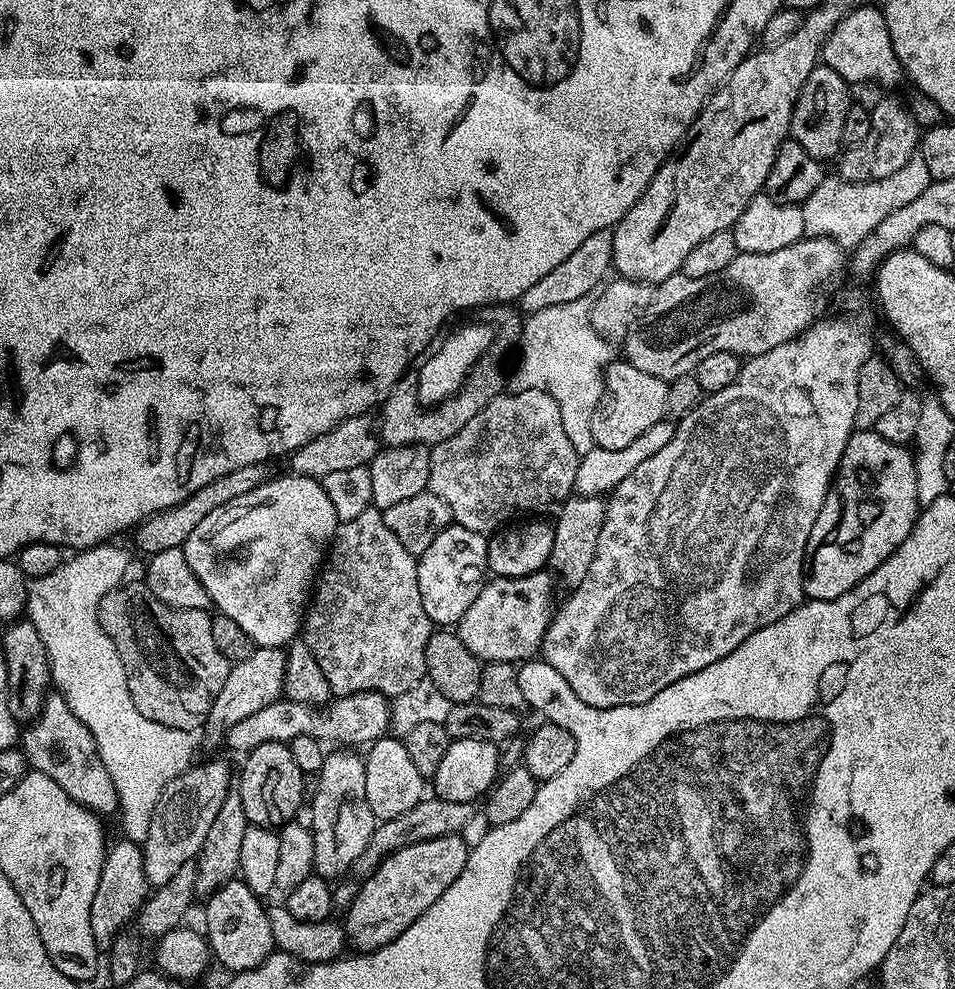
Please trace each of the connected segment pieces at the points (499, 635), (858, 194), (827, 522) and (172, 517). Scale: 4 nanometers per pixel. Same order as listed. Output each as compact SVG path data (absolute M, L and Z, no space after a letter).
M541 570L522 578L489 579L484 588L470 602L470 610L462 614L458 625L460 640L477 660L493 664L506 662L516 664L533 659L541 651L544 635L552 622L553 573Z
M918 158L909 160L897 173L878 181L852 184L840 178L833 179L824 179L818 190L814 190L814 194L810 194L810 198L800 205L804 235L833 240L845 250L857 248L862 238L866 238L888 214L909 205L933 182L930 170L926 170L926 162Z
M875 430L853 431L818 522L810 530L810 542L806 542L805 597L833 600L858 586L906 542L921 511L913 453L905 445L886 442Z
M271 463L242 466L242 470L234 470L234 474L224 474L222 478L216 478L214 482L210 482L210 486L196 490L194 494L190 494L190 498L186 498L178 506L149 516L135 529L137 546L144 551L144 554L181 547L185 538L194 530L194 526L198 526L202 518L206 518L206 514L218 510L218 506L226 506L226 502L234 502L234 498L242 498L242 494L250 494L250 490L267 484L273 479L272 467Z

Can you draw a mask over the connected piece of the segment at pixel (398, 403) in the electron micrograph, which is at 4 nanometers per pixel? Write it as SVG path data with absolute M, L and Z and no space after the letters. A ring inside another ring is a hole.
M498 304L483 309L483 319L490 322L495 329L495 336L489 350L477 363L469 370L463 386L446 401L436 407L424 407L416 397L416 385L411 379L402 378L395 386L392 392L384 399L382 413L384 412L384 421L379 421L378 436L385 445L397 448L407 444L441 444L446 442L446 438L454 438L482 406L486 406L495 396L501 395L506 388L506 372L504 376L504 355L508 351L515 349L520 343L520 334L522 331L522 316L515 307L507 304Z

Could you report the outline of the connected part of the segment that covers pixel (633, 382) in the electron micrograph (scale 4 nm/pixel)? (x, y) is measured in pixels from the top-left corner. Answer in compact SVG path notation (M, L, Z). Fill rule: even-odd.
M616 358L609 364L604 372L604 393L594 410L592 419L592 443L595 447L606 450L622 450L638 438L638 434L643 434L645 430L650 430L654 422L665 419L668 412L668 384L662 378L654 378L654 374L646 374L643 370L638 370L638 366L628 363L627 359Z

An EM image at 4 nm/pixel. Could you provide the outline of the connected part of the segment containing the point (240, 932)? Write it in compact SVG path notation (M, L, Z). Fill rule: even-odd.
M240 878L227 880L217 892L207 897L203 931L215 963L217 960L222 967L229 968L229 973L254 970L262 962L266 962L268 955L274 951L272 923L264 903Z

